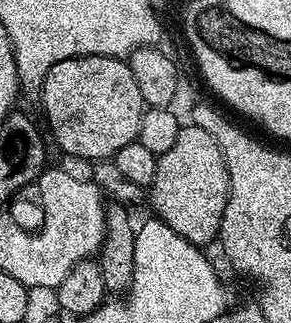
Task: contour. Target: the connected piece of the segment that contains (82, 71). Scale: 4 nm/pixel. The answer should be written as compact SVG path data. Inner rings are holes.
M117 57L65 59L45 75L41 100L49 137L51 132L61 152L80 157L86 163L114 158L125 143L133 143L139 136L145 106L126 60Z

